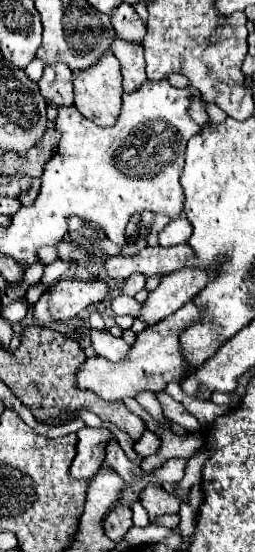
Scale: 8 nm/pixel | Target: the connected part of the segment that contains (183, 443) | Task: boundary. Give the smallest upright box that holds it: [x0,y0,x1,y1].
[122,398,204,470]

